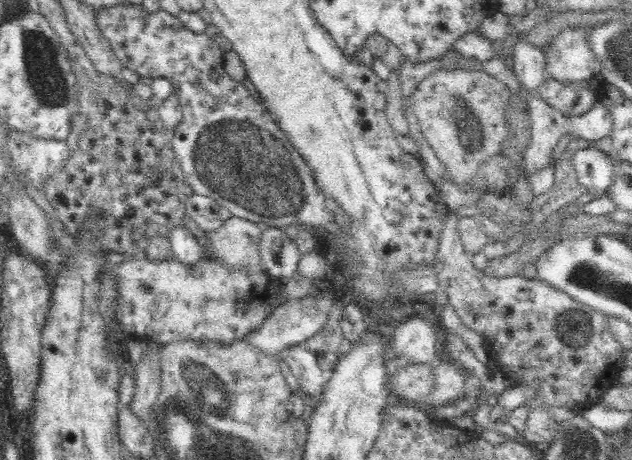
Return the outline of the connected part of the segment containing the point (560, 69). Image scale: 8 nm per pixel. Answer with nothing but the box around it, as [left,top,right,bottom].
[544,28,600,84]

